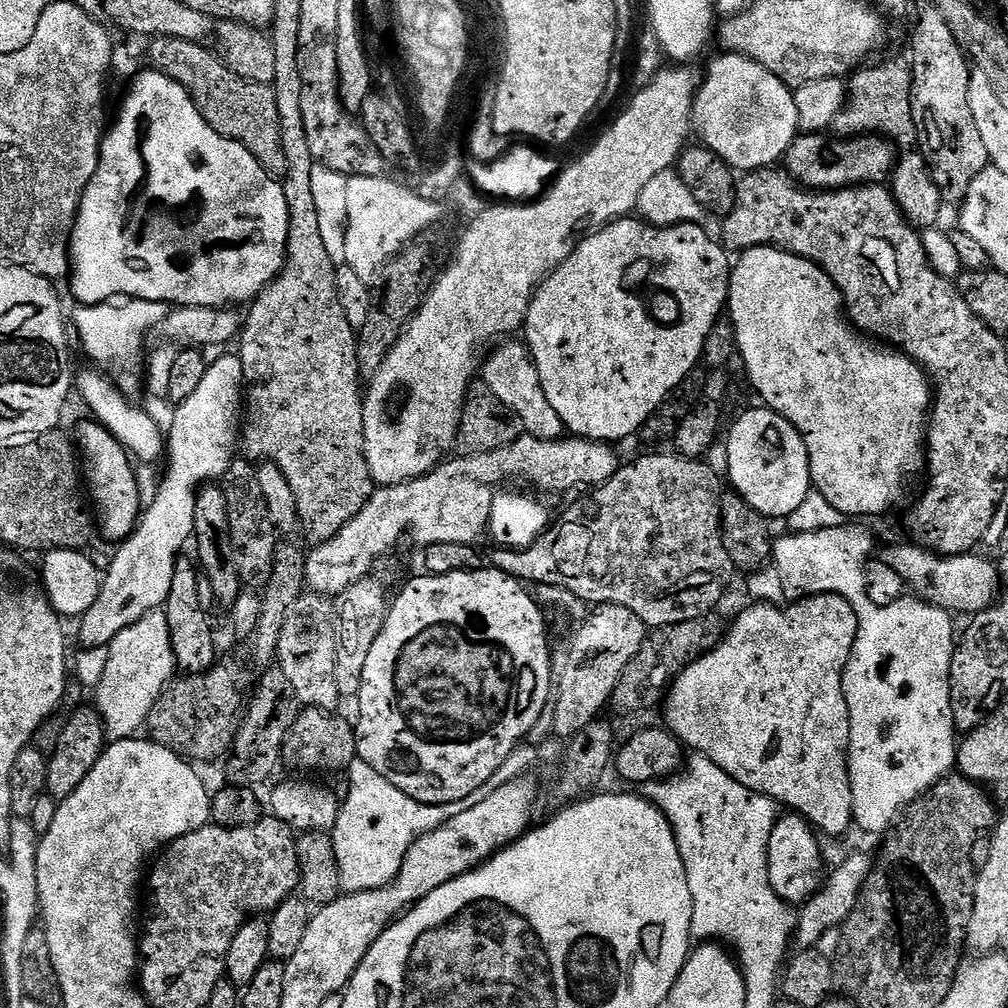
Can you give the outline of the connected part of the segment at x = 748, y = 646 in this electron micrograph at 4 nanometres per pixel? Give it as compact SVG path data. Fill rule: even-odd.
M829 592L806 596L785 608L759 602L747 606L733 624L731 621L724 639L672 681L662 704L663 723L685 749L710 758L742 786L770 797L777 805L785 804L785 809L803 816L817 833L844 836L854 824L848 769L850 710L844 697L844 671L854 650L858 618L846 598Z

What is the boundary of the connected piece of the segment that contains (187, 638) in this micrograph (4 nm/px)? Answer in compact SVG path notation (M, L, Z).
M177 559L174 566L174 582L170 582L170 594L162 610L166 614L177 669L181 673L191 674L208 671L217 663L218 655L216 656L216 640L212 637L212 624L208 621L210 612L205 607L205 597L202 595L201 575L191 559L184 559Z

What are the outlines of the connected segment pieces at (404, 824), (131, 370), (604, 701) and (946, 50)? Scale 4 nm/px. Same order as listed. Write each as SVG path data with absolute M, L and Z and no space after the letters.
M521 742L507 755L506 761L490 776L489 781L478 786L477 790L459 799L453 804L423 804L410 794L402 794L398 786L386 782L378 770L374 770L359 758L352 761L346 769L348 776L348 797L339 805L337 822L331 828L330 835L334 842L334 854L338 858L338 874L340 886L345 893L365 892L385 888L402 870L402 862L406 858L406 850L422 834L438 830L454 814L462 814L470 810L492 794L506 782L525 775L538 758L538 750L529 742Z
M125 299L123 302L105 302L86 304L77 307L76 332L80 335L80 344L84 352L100 370L116 368L114 384L125 397L132 398L142 388L142 377L146 368L146 348L144 335L155 329L166 315L165 305L149 300Z
M601 604L589 612L580 620L585 619L572 640L572 649L567 649L568 661L559 669L554 699L550 704L552 728L564 738L579 734L603 713L600 712L603 708L609 707L626 666L638 654L646 635L642 618L638 618L634 610L626 610L626 606Z
M928 6L920 12L916 20L916 33L912 36L912 113L914 126L918 130L919 149L926 158L928 168L932 171L938 190L944 195L949 205L956 206L970 190L970 182L989 163L986 146L982 142L982 133L974 122L974 114L970 111L970 78L973 71L964 51L958 46L954 34L950 34L950 26L946 26L946 18L942 18L942 10Z

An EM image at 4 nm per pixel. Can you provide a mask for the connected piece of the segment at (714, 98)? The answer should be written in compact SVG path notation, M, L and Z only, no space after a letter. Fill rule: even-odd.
M720 54L708 64L708 73L702 76L700 84L704 92L700 92L700 104L692 107L692 122L695 131L700 131L703 147L717 152L737 173L757 172L760 168L771 168L783 161L789 146L796 141L800 132L798 122L798 106L793 89L777 78L770 70L766 70L749 56Z

